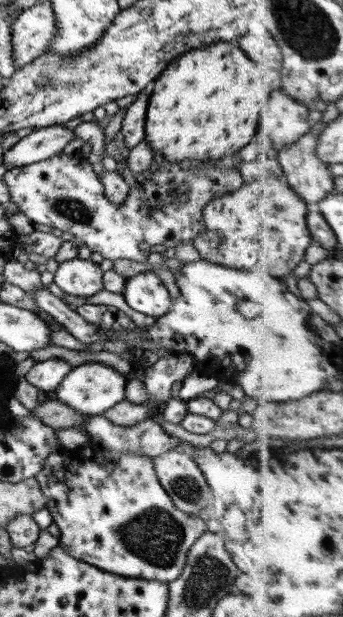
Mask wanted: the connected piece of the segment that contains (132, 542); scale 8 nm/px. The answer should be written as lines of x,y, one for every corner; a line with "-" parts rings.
88,442
81,447
73,449
53,450
52,454
48,455
48,459
44,460
44,467
42,471
34,477
36,482
40,484
40,488
44,497
47,500
45,506
51,512
53,524
60,529
59,544
68,555
77,558
82,562
87,562
89,565
97,566
104,571
118,576
126,576
126,578
144,578
148,581
160,581
169,583
176,580
185,567
188,549
206,532
207,524
199,517
199,515
190,515
178,510
167,491
160,485
156,470
154,469
154,460
150,457
142,455
130,455
130,453
114,452
113,450
106,450
101,444

